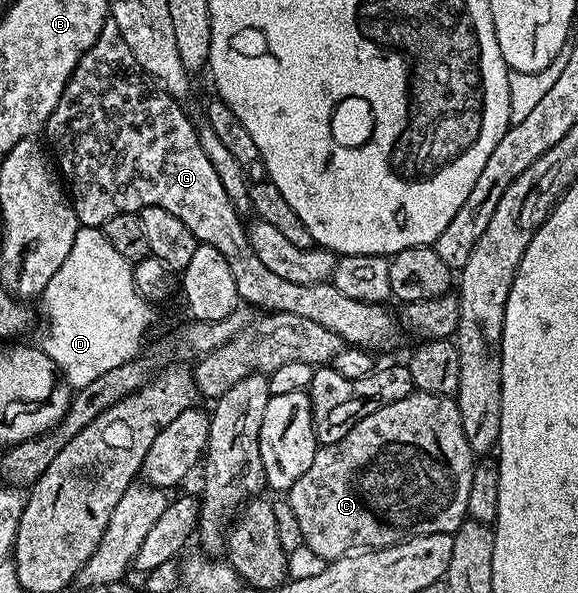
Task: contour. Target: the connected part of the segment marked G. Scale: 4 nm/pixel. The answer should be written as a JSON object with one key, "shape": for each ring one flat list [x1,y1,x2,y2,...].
{"shape":[[110,20,105,23,97,36,97,40,89,48,89,52,85,52,81,56,77,68,71,73,71,79,67,81,65,92,61,96,57,108,53,108,53,112,49,116,45,127,45,135,47,134,52,148,55,149,56,155,54,154,54,157,57,159,58,173,62,175,66,185,69,187,71,204,75,207,75,215,77,216,79,225,97,226,101,228,113,216,121,216,122,214,138,215,139,211,150,206,165,208,165,212,173,212,173,216,177,216,177,220,181,220,181,224,185,224,185,228,189,228,189,232,193,232,193,236,200,244,209,248,217,248,217,252,221,252,221,256,225,256,225,261,229,264,229,272,233,272,233,284,237,284,239,297,246,305,252,308,258,308,260,306,260,311,263,312,297,314,305,316,305,320,317,320,317,324,322,324,323,327,329,328,329,332,337,332,337,336,341,336,344,343,351,346,358,346,361,350,378,352,378,350,393,349,399,342,399,326,401,330,401,322,396,315,395,319,386,310,388,307,384,303,362,302,361,300,347,302,347,296,341,298,341,292,337,292,337,288,331,282,305,284,302,286,301,284,293,284,290,280,281,280,281,276,276,276,273,272,269,272,269,268,265,268,265,264,261,264,261,260,257,260,257,252,253,252,251,241,247,238,244,223,239,223,239,218,241,218,240,211,236,210,235,205,229,200,229,192,225,192,225,187,221,185,221,176,217,176,217,171,213,169,213,164,209,164,209,156,205,156,205,148,201,148,196,123,191,123,187,119,186,112,179,106,182,105,176,99,149,81,147,75,144,74,141,68,141,64,137,64,133,52,129,52,129,44,125,44,125,36,121,36,121,28,117,28,117,24]]}

